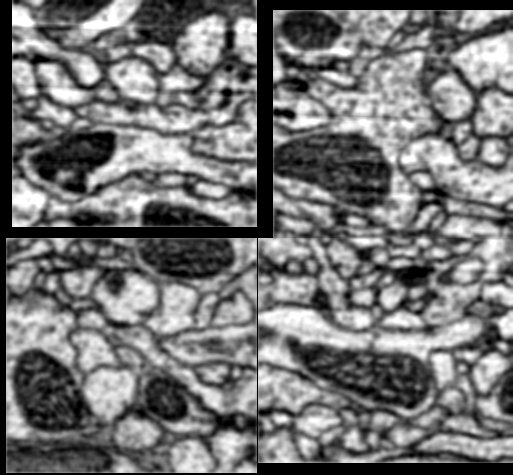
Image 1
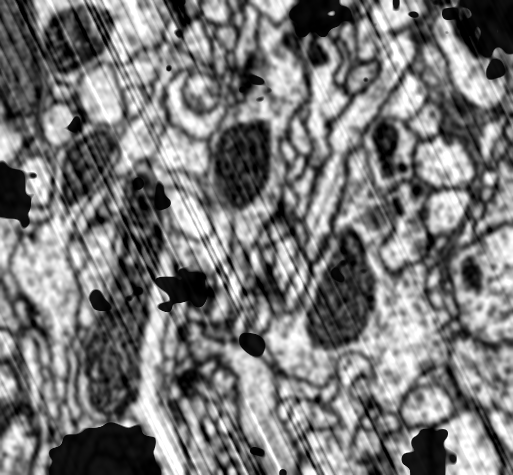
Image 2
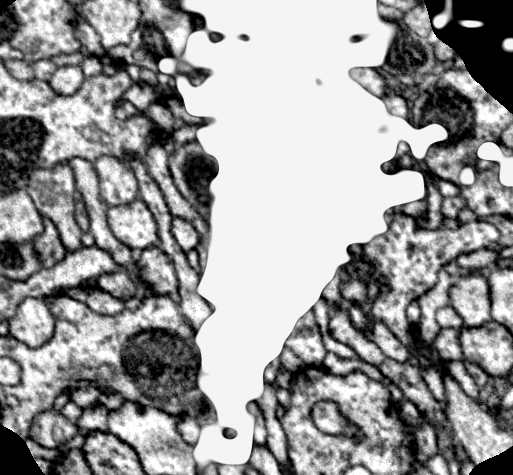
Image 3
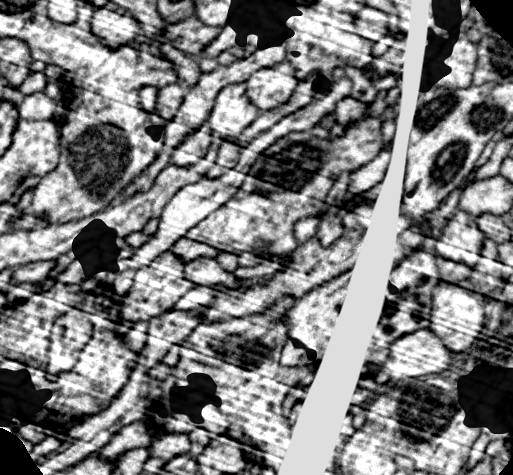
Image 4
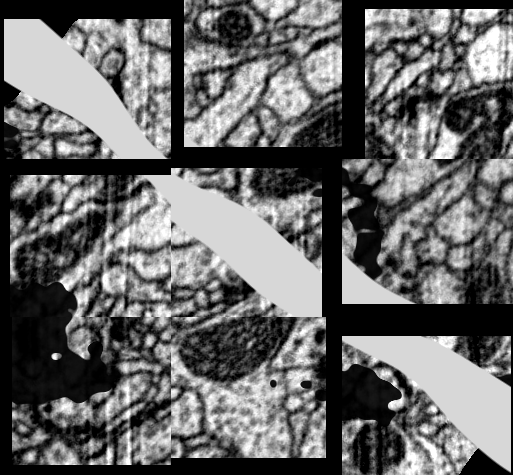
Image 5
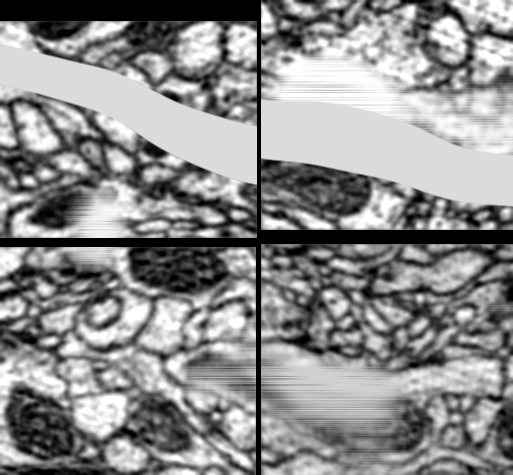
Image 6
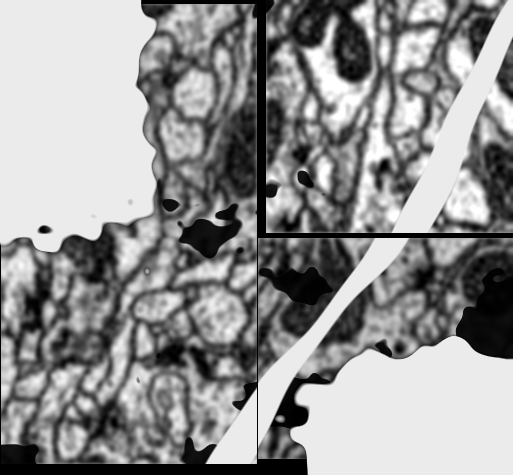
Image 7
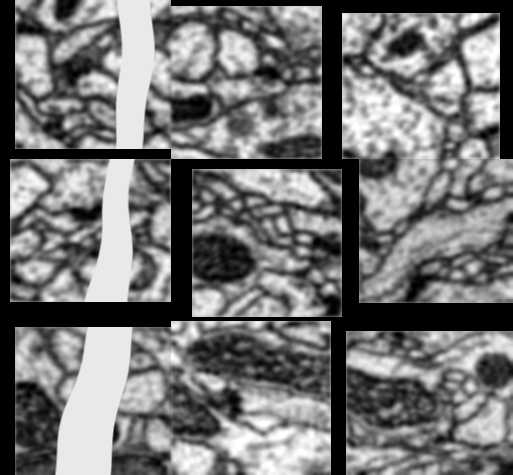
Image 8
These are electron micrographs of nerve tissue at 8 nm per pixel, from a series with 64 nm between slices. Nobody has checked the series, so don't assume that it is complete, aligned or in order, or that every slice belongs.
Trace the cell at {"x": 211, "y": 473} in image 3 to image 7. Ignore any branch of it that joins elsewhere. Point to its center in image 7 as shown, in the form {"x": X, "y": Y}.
{"x": 26, "y": 350}

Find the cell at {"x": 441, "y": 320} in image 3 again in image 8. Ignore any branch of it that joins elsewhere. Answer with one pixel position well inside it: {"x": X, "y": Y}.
{"x": 457, "y": 127}

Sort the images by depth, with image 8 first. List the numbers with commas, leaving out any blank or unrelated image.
8, 2, 6, 1, 5, 7, 4, 3

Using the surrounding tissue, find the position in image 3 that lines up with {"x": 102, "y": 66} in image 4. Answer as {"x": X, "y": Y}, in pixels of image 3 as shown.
{"x": 71, "y": 341}

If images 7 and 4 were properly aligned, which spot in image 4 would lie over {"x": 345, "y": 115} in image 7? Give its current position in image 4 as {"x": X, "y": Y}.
{"x": 408, "y": 210}

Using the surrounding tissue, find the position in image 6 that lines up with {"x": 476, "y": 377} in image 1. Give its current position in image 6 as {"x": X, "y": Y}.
{"x": 473, "y": 419}

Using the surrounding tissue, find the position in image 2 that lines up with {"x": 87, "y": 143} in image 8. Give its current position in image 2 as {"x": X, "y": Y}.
{"x": 329, "y": 57}

